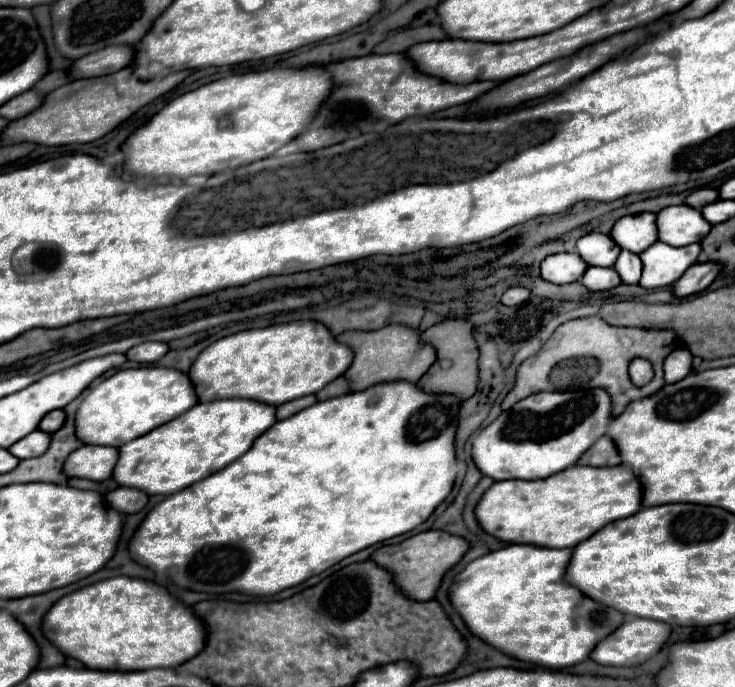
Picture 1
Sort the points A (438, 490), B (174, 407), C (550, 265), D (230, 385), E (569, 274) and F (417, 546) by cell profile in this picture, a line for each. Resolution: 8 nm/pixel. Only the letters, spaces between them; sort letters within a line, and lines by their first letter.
A
B
C E
D
F

